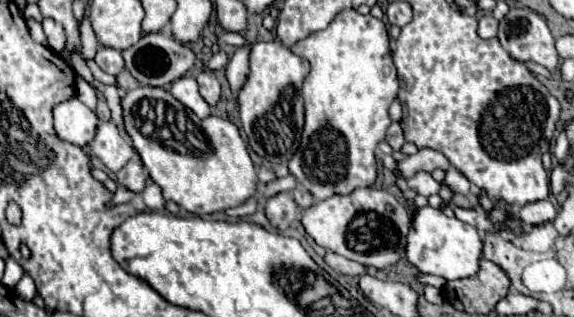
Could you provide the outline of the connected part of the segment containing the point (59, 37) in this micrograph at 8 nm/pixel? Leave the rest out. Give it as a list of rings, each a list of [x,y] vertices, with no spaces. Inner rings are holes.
[[[45,18],[43,20],[43,28],[45,28],[45,34],[49,38],[49,48],[55,50],[55,52],[61,52],[65,48],[65,42],[67,42],[63,26],[59,22],[51,20],[51,18]]]

